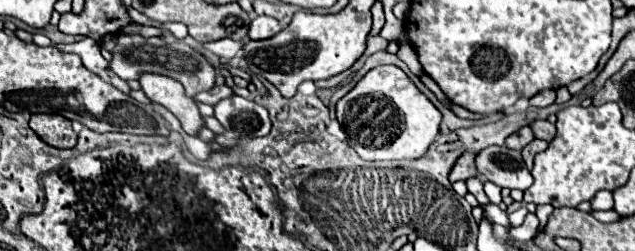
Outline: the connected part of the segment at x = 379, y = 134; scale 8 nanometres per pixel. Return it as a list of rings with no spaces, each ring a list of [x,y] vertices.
[[[380,65],[368,71],[356,87],[336,105],[336,117],[354,141],[356,153],[366,161],[378,159],[420,159],[438,135],[442,113],[396,65]]]

